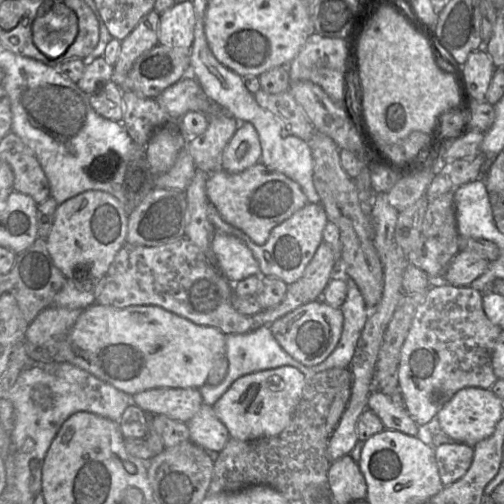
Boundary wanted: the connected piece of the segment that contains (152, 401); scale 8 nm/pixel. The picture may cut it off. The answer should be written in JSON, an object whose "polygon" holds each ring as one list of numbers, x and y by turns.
{"polygon":[[154,388,133,395,132,402,147,414,165,415,184,423,204,403,197,388]]}

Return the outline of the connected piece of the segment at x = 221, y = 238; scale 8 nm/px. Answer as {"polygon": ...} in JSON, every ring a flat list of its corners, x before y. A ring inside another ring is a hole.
{"polygon":[[215,232,211,249,216,268,231,284,252,275,259,275,258,262,238,237]]}

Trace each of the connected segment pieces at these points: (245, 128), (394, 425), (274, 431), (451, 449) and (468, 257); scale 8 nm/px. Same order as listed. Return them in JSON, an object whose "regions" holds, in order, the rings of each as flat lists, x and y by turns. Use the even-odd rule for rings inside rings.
{"regions":[[[239,122,239,126,225,147,220,169,231,173,240,173,260,163,261,144,255,127,249,122]],[[379,390,371,392,367,408,381,419,385,429,400,431,410,436,418,436,419,425,410,416,406,408,403,405,396,405]],[[289,365,241,376,213,405,214,412,226,426,230,438,247,441,277,436,289,425,306,379,299,369]],[[446,443,435,448,436,462,444,486,461,479,474,459,474,447,463,443]],[[461,249,447,266,443,281,456,287,468,287,487,271,489,263,478,253]]]}

